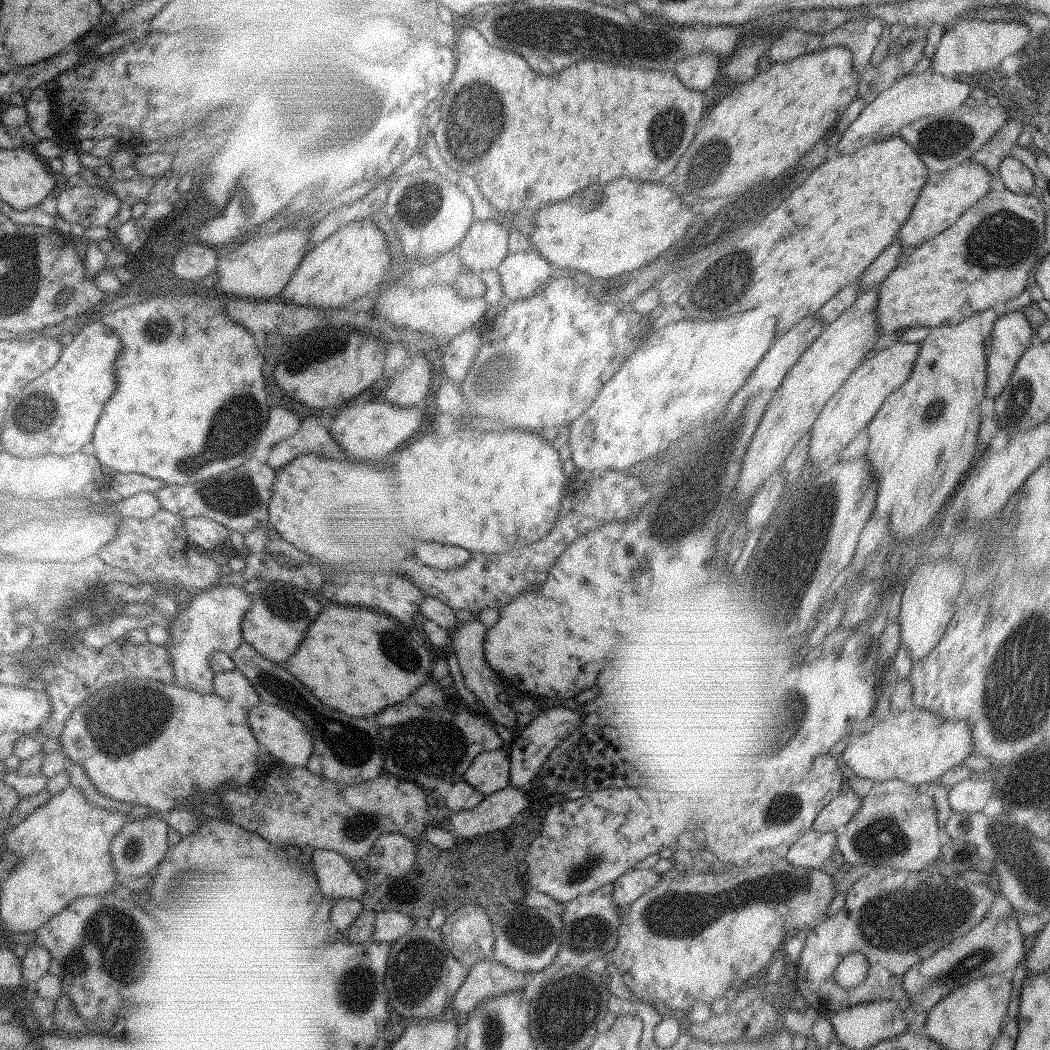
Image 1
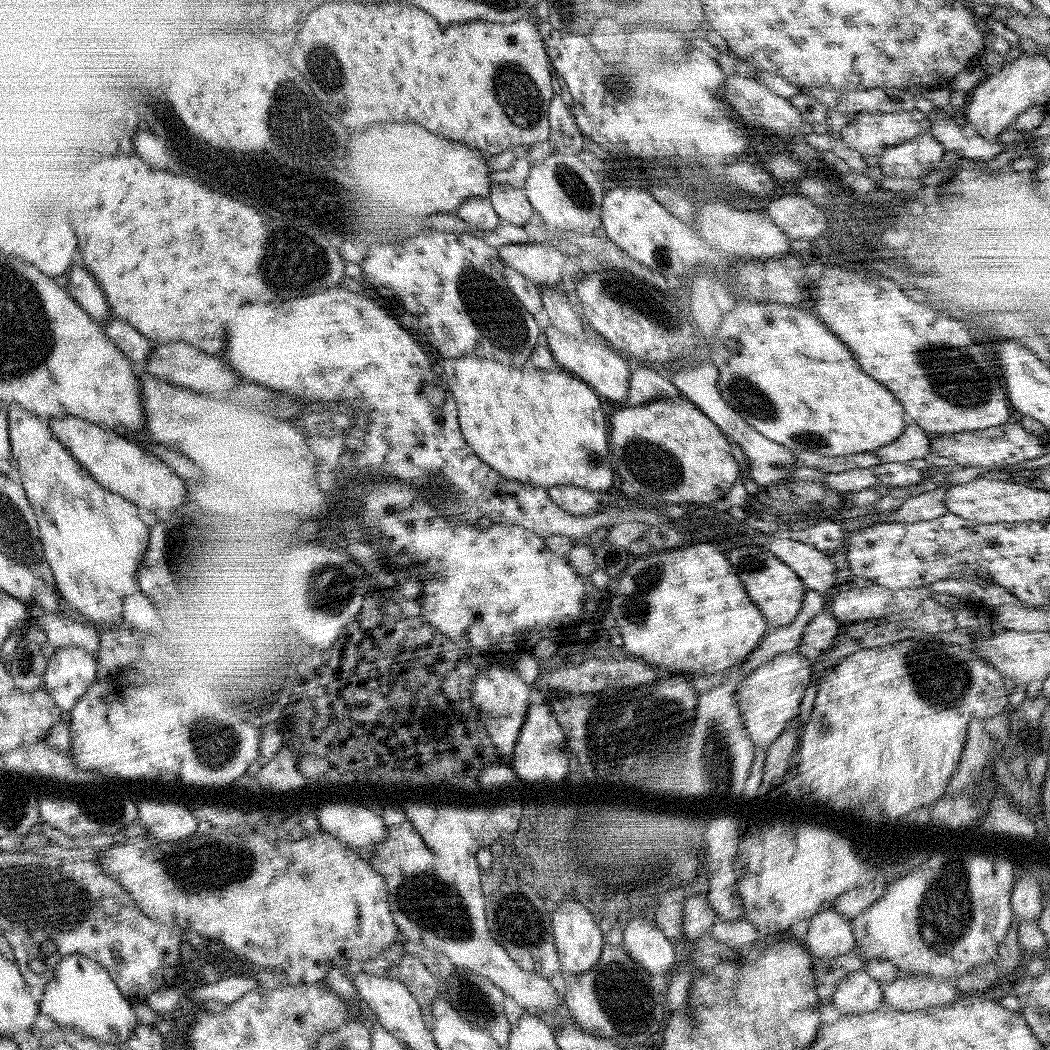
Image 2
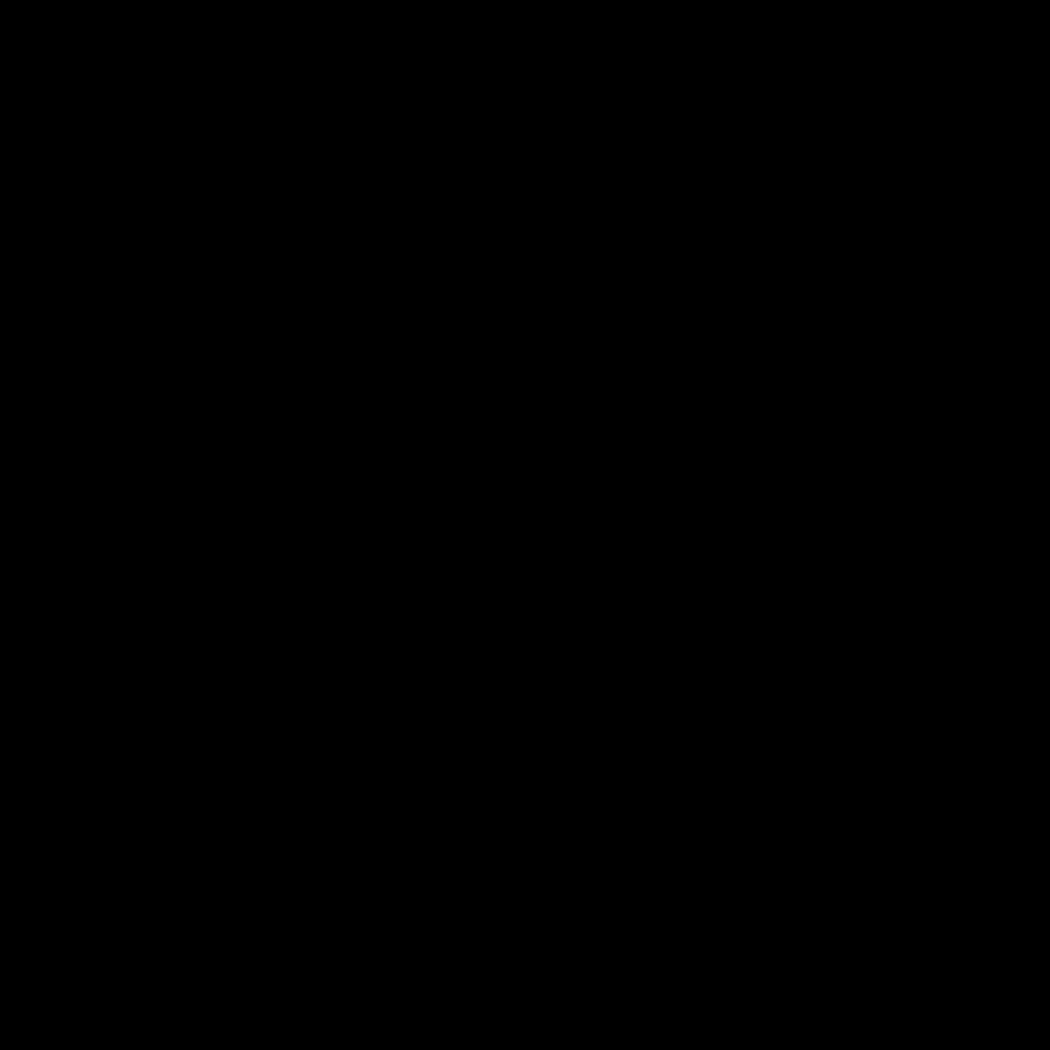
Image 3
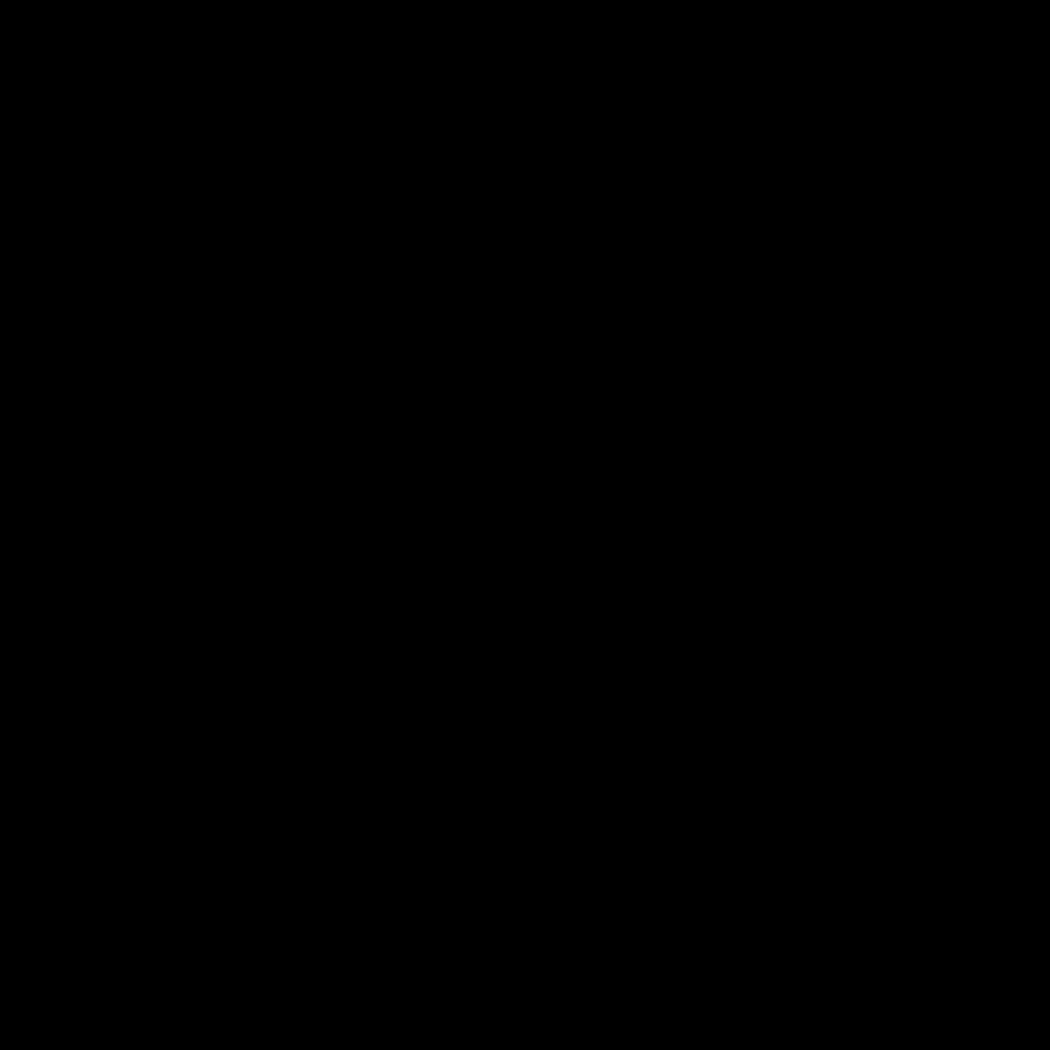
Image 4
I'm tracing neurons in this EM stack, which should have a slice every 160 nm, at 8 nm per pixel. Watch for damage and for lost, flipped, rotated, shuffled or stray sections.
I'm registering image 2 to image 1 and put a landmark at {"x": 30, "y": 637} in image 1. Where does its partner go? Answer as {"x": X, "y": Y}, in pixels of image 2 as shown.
{"x": 1021, "y": 581}

